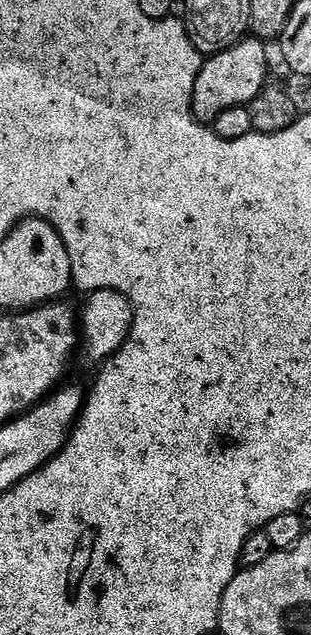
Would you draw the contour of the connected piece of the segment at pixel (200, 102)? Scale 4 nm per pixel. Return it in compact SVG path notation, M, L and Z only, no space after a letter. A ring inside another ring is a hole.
M248 37L237 45L216 50L212 54L215 56L204 62L195 82L194 109L201 121L214 121L225 109L254 104L256 97L263 94L269 83L267 51L263 47L266 46L260 40Z

